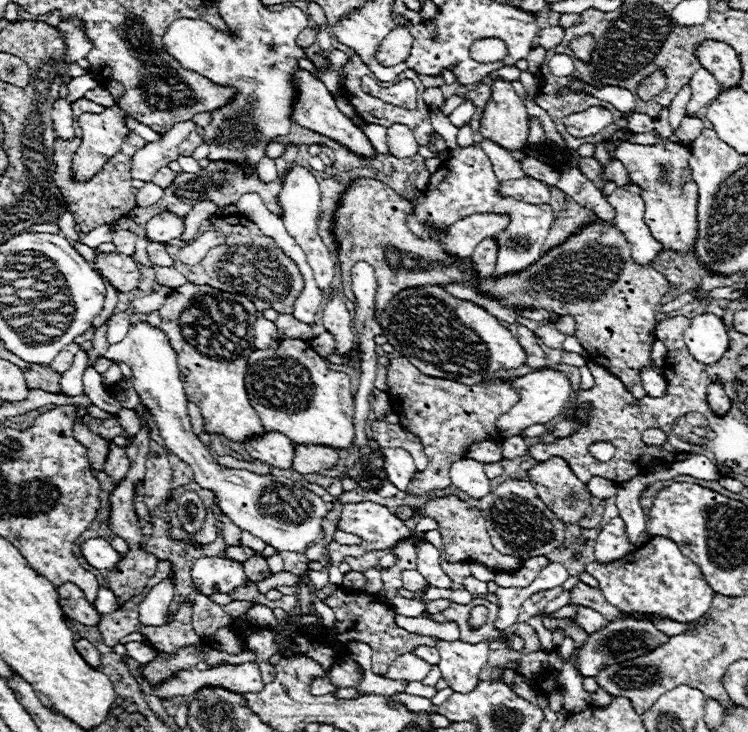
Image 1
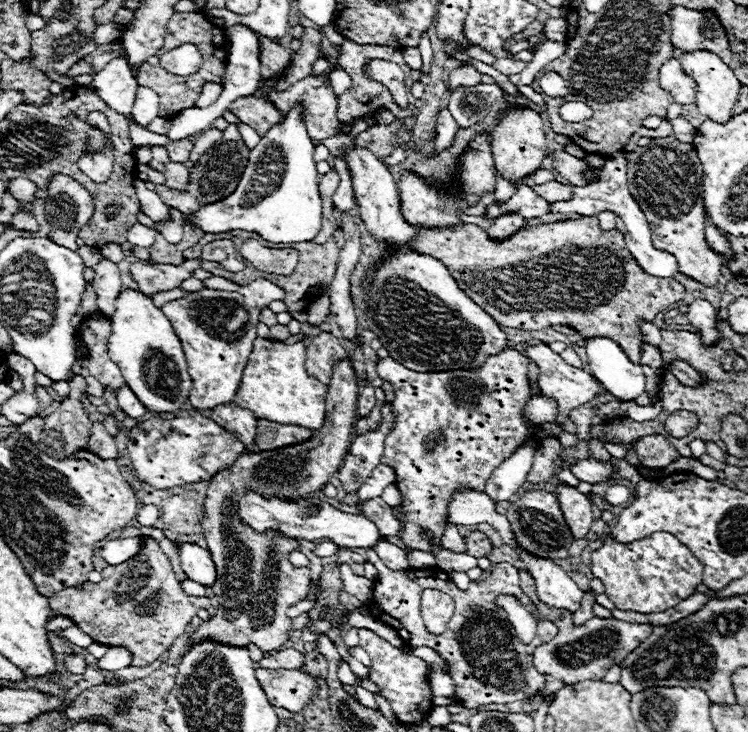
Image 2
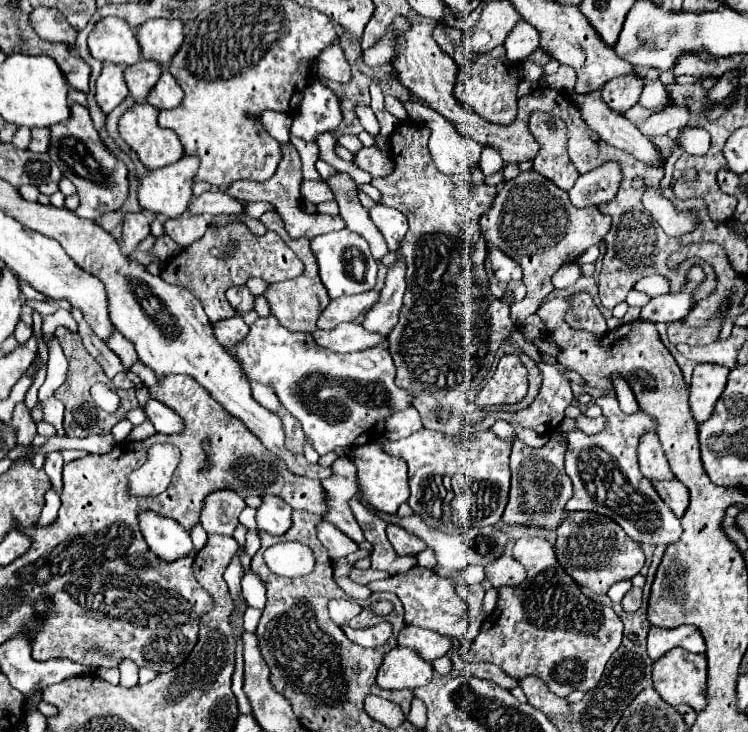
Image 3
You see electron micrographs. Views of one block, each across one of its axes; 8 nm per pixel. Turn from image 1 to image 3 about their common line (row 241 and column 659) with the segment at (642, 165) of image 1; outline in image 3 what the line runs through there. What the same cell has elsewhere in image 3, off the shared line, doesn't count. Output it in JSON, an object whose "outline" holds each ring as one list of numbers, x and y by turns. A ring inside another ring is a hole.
{"outline":[[672,648,670,652,666,652,662,658,658,658,652,664,654,690,670,706,688,704,696,712,700,712,706,706,706,676,708,676,706,672,708,672,706,654,692,654,692,652,684,650,684,648]]}

